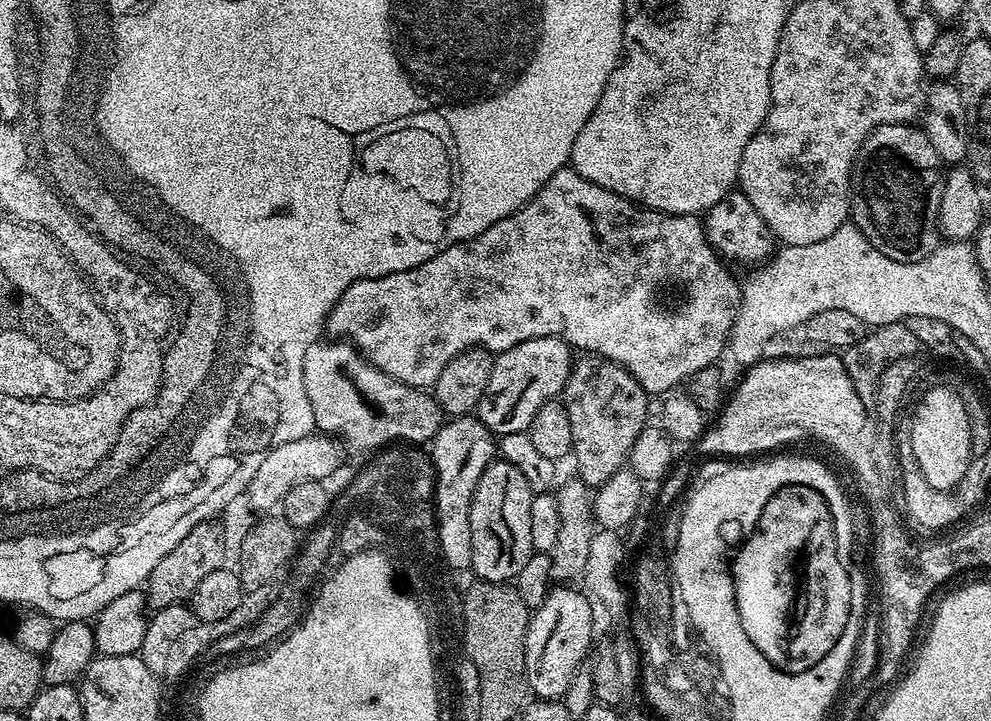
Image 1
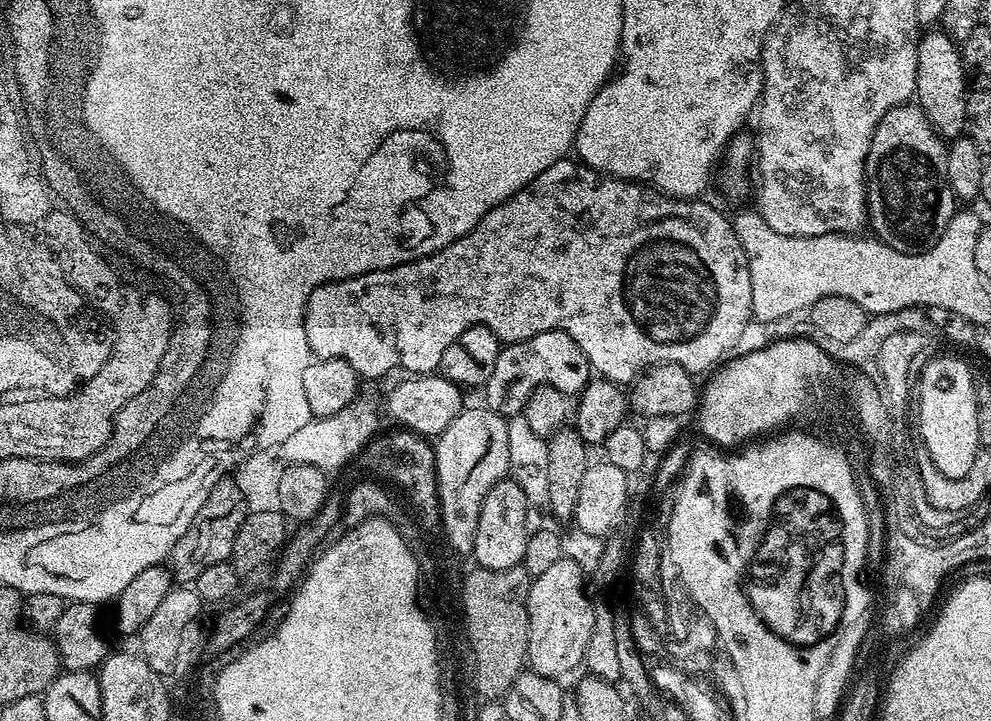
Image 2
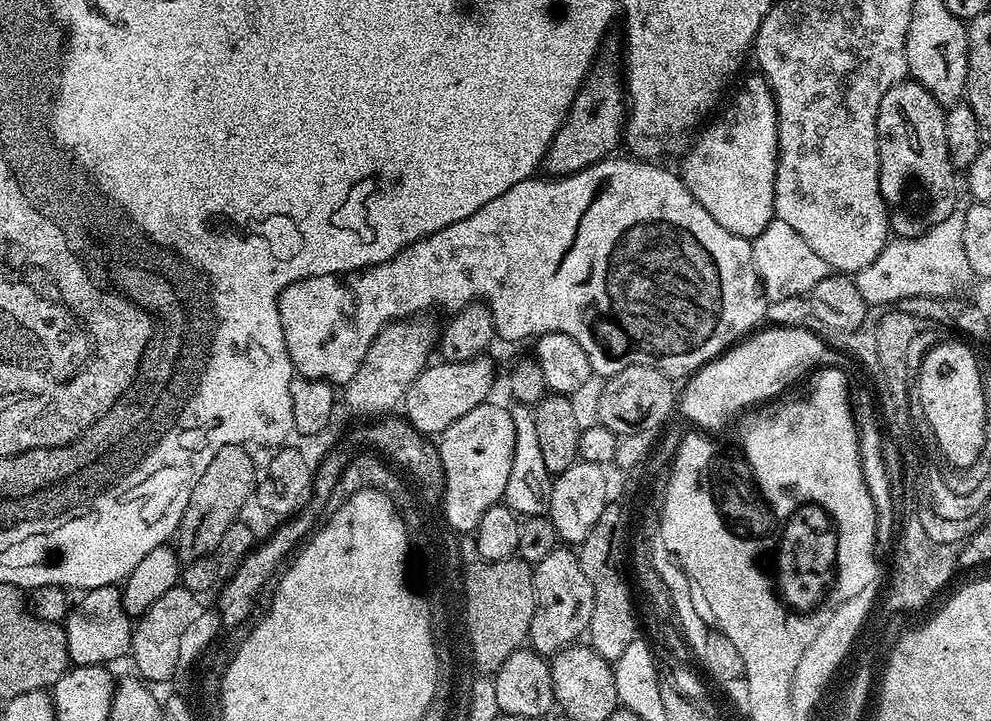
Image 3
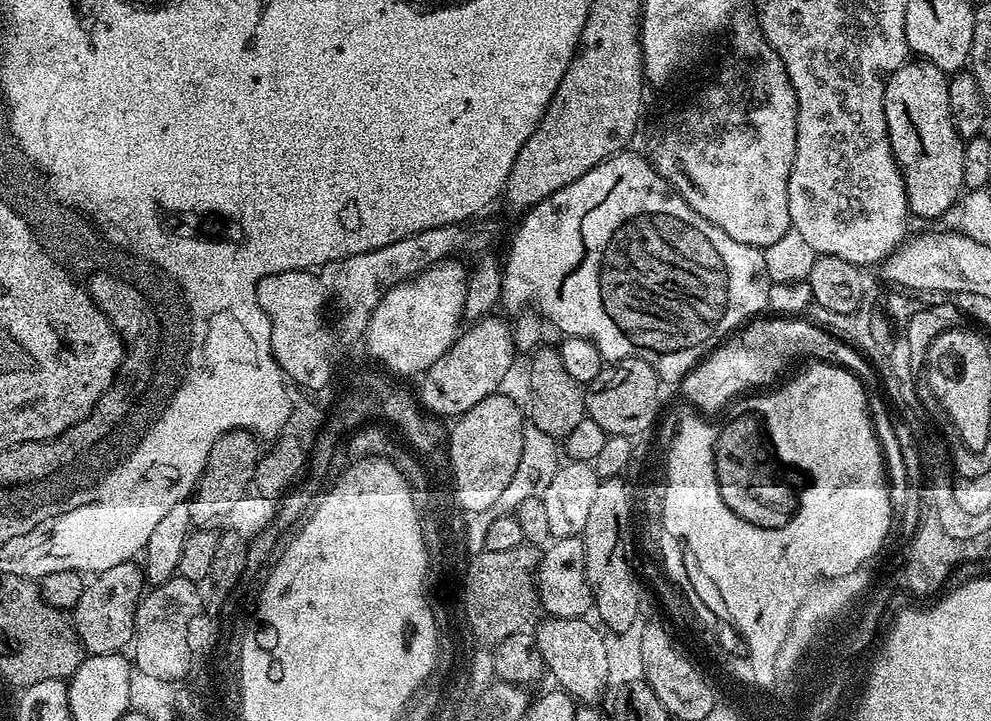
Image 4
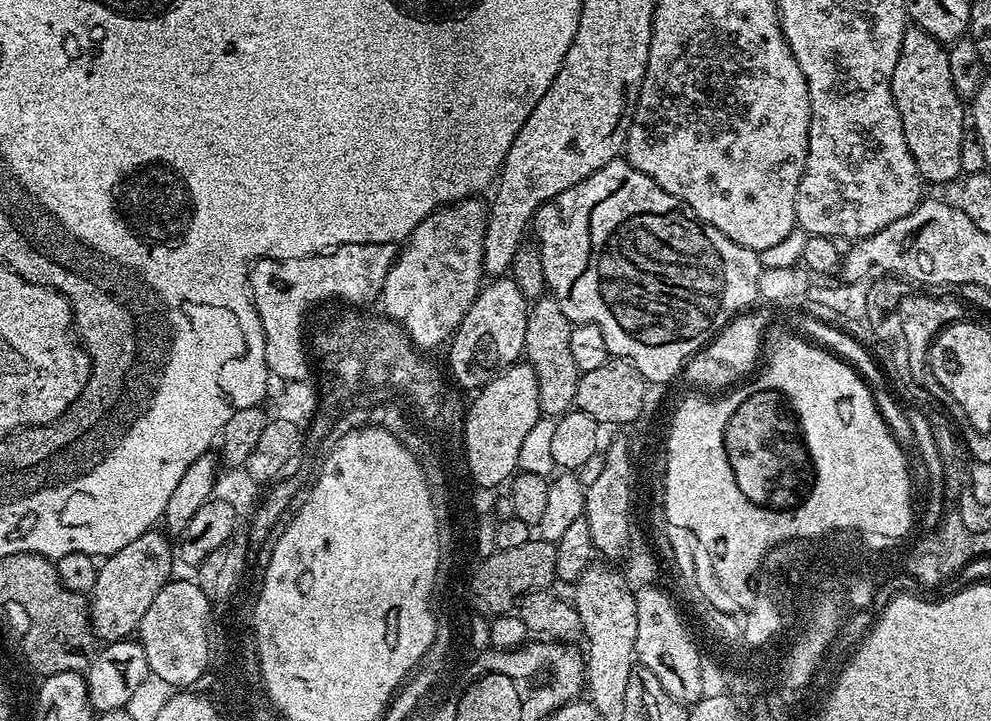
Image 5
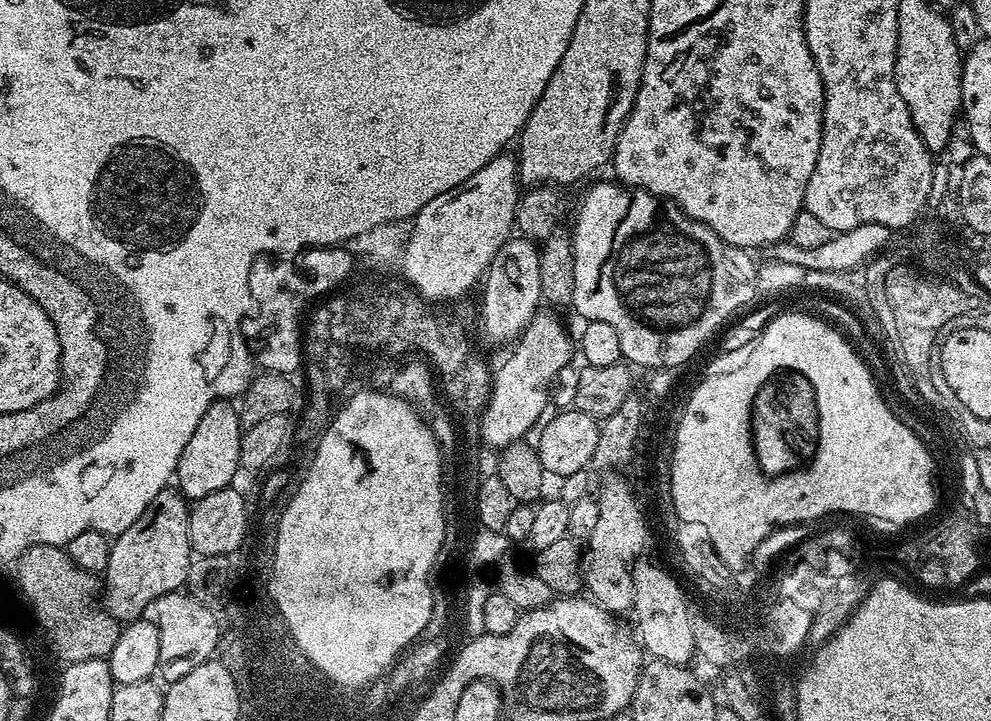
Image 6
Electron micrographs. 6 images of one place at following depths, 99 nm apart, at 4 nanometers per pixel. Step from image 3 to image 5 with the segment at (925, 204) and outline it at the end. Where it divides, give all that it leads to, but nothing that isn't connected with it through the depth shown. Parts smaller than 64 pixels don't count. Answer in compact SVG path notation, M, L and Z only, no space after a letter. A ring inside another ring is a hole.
M905 27L898 66L894 66L892 75L892 97L902 118L906 146L910 146L910 154L914 154L921 181L948 184L955 176L959 177L966 104L954 90L954 78L950 78L948 48L926 34L926 30Z

